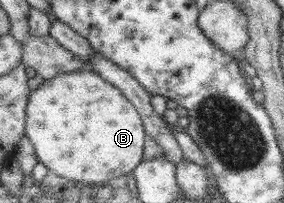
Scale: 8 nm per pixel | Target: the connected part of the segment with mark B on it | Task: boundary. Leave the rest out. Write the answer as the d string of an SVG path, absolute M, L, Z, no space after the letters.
M93 71L67 72L44 83L32 91L27 108L26 136L34 146L35 155L48 170L92 185L103 185L112 178L131 174L143 162L147 132L141 113L125 97L117 85Z

